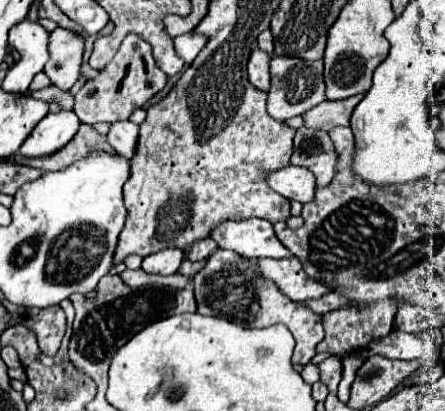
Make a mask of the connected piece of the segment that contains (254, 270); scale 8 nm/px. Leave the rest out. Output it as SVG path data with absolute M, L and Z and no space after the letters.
M216 249L208 257L200 273L194 275L194 295L200 315L222 317L242 327L270 327L276 323L284 323L296 339L296 349L292 355L294 363L310 363L310 359L316 355L316 345L324 339L322 315L316 315L306 305L288 299L276 287L276 283L260 275L256 259L244 259L240 255L234 255L234 251Z

